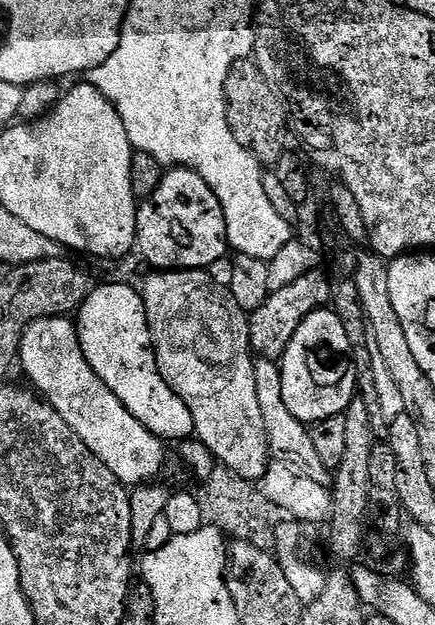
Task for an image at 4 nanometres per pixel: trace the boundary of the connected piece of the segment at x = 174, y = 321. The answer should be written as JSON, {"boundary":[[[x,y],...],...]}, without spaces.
{"boundary":[[[161,270],[151,272],[151,275],[147,278],[147,283],[141,286],[141,293],[143,303],[147,308],[147,322],[151,325],[151,336],[155,343],[155,357],[159,360],[159,371],[163,374],[163,379],[171,385],[171,389],[183,399],[183,403],[191,410],[198,441],[203,442],[224,467],[239,473],[241,477],[247,478],[251,483],[258,483],[267,475],[267,467],[272,465],[273,462],[273,453],[268,442],[266,422],[263,419],[261,404],[258,403],[257,384],[255,383],[256,359],[253,357],[251,348],[251,324],[248,311],[243,310],[241,304],[237,304],[237,300],[231,295],[230,289],[217,284],[217,280],[207,270]]]}

